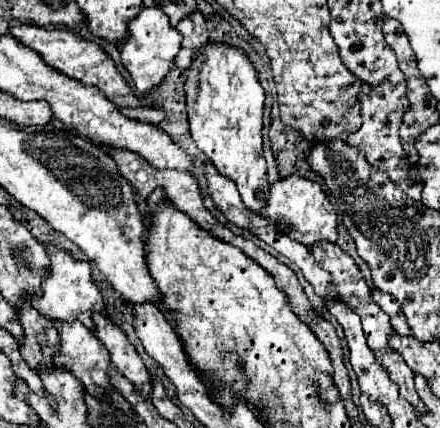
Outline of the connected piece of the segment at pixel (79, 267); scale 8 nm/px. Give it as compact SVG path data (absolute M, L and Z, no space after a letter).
M44 244L46 254L50 258L50 266L44 274L44 282L42 282L42 294L30 294L28 302L46 318L58 318L64 322L72 322L72 320L80 320L86 328L94 330L94 322L92 322L92 312L106 312L104 310L104 300L102 294L98 290L98 286L92 280L90 274L90 264L88 262L80 262L74 260L66 250L54 246L54 244Z

